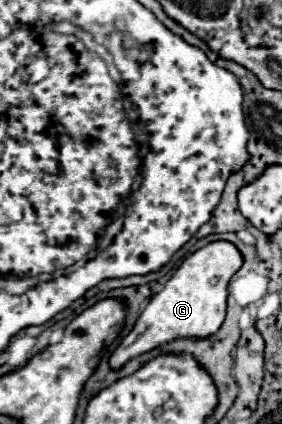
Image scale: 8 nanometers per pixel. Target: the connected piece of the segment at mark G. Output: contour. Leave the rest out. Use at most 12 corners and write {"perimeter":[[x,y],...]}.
{"perimeter":[[228,240],[190,254],[110,356],[214,334],[244,264]]}

